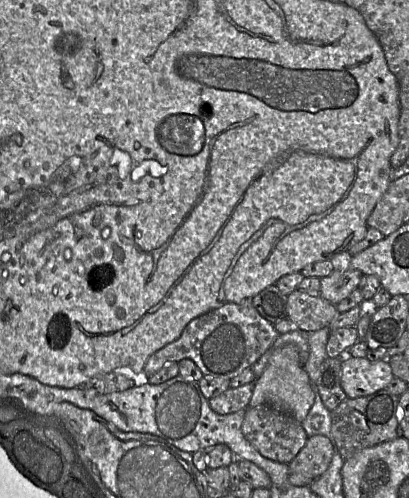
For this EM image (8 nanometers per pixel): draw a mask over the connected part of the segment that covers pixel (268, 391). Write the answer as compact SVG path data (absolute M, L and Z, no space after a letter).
M288 344L275 350L262 375L255 380L254 391L249 407L262 404L292 415L302 423L314 404L314 392L308 373L300 364L298 348Z

